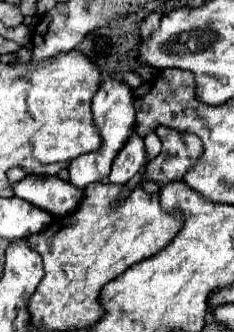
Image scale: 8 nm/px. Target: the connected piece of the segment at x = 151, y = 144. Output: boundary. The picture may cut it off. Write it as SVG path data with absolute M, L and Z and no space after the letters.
M150 134L144 138L144 148L146 148L146 162L154 160L154 156L158 156L160 152L160 140L156 134Z

